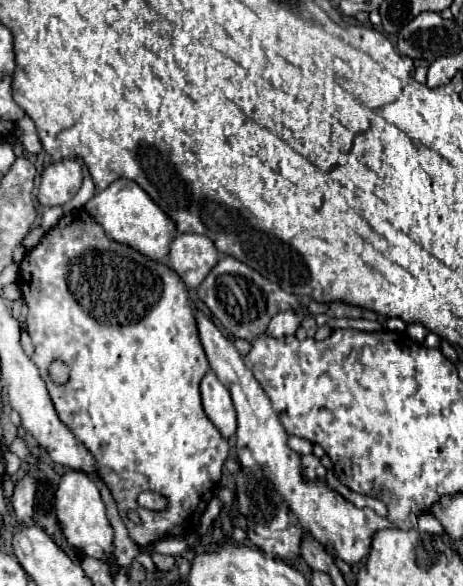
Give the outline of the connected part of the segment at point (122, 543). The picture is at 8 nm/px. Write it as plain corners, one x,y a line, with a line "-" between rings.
85,472
85,474
87,474
87,476
99,486
99,492
101,492
103,504
105,504
105,508
107,508
109,522
111,522
111,526
113,526
113,530
115,530
115,552
113,552
115,560
113,560
113,564
131,564
131,562
135,560
135,556
137,556
141,550
139,550
137,544
129,538
127,528
123,526
123,520
119,518
119,512
117,512
115,500
111,498
109,488
101,482
101,478
99,478
97,474
93,474
93,472

